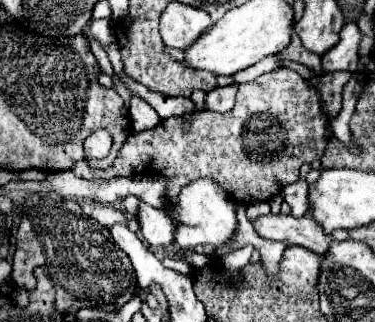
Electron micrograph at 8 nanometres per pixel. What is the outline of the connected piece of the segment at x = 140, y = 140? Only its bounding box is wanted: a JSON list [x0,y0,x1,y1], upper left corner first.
[72,68,330,202]

